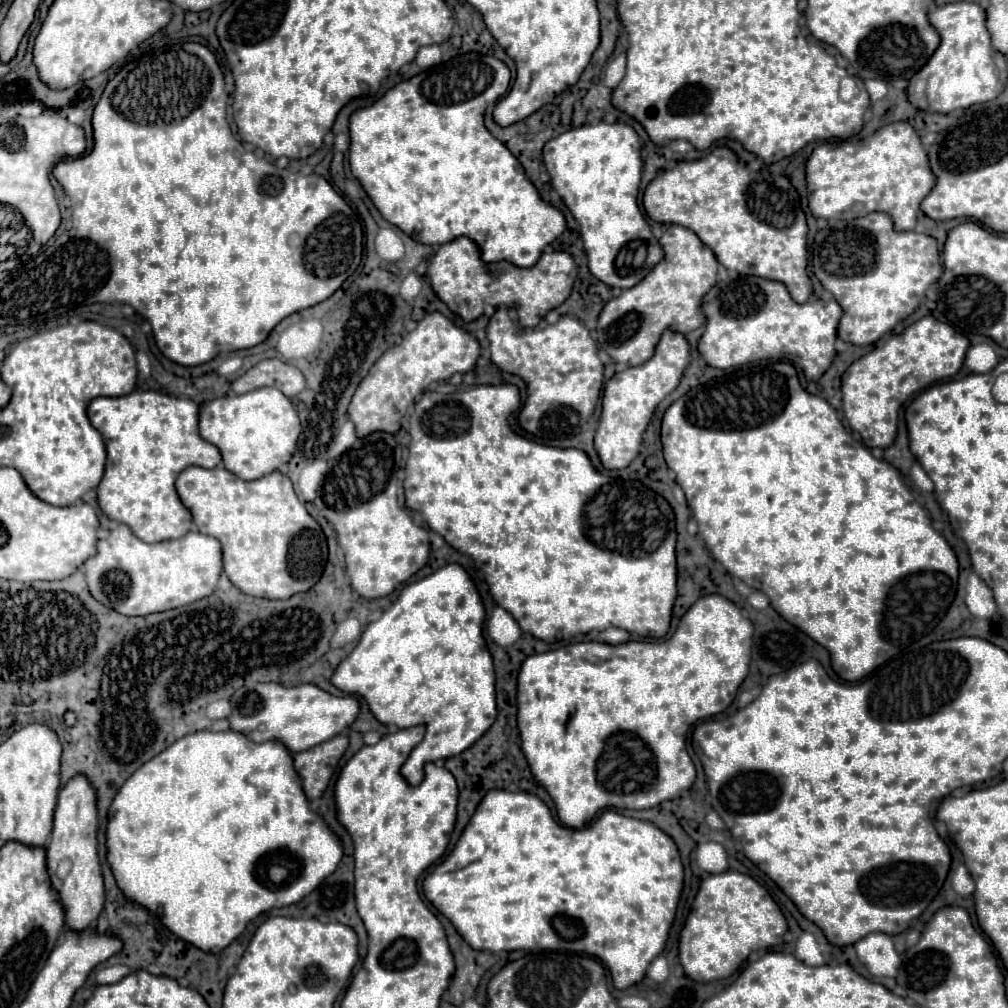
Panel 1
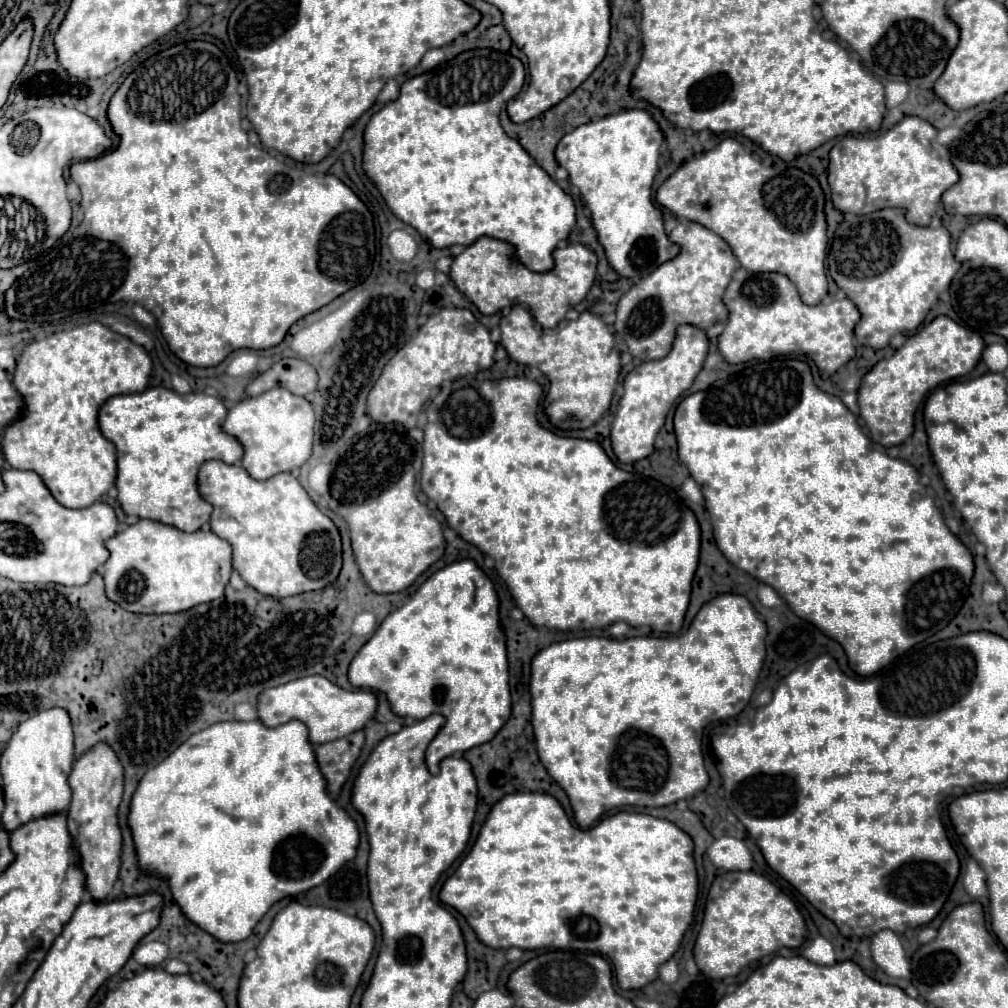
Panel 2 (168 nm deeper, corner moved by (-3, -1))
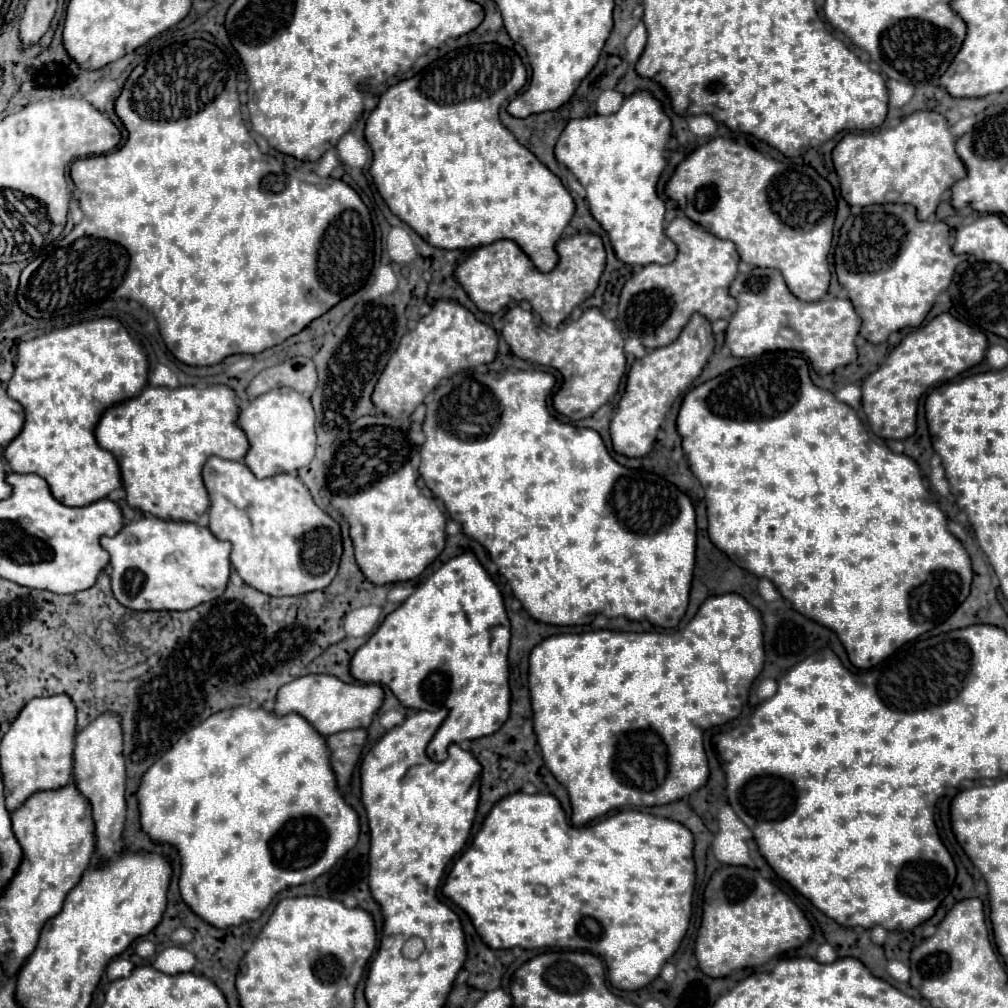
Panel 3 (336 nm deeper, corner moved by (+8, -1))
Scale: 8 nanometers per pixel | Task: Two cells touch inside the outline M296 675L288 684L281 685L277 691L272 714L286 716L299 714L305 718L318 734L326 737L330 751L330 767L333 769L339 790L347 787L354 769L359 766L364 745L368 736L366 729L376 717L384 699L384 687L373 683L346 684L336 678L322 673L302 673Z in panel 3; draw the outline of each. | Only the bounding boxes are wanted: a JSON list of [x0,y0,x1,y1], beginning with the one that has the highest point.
[[272,673,384,737],[326,728,367,790]]

